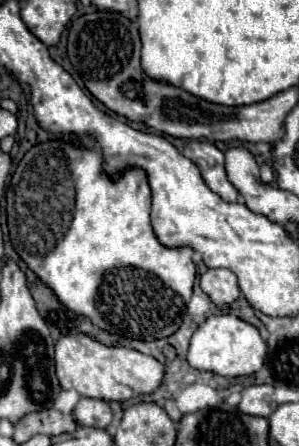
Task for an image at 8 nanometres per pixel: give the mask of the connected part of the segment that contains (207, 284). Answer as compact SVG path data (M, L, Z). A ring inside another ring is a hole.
M208 269L200 277L200 289L216 305L230 305L240 295L236 275L230 269Z

